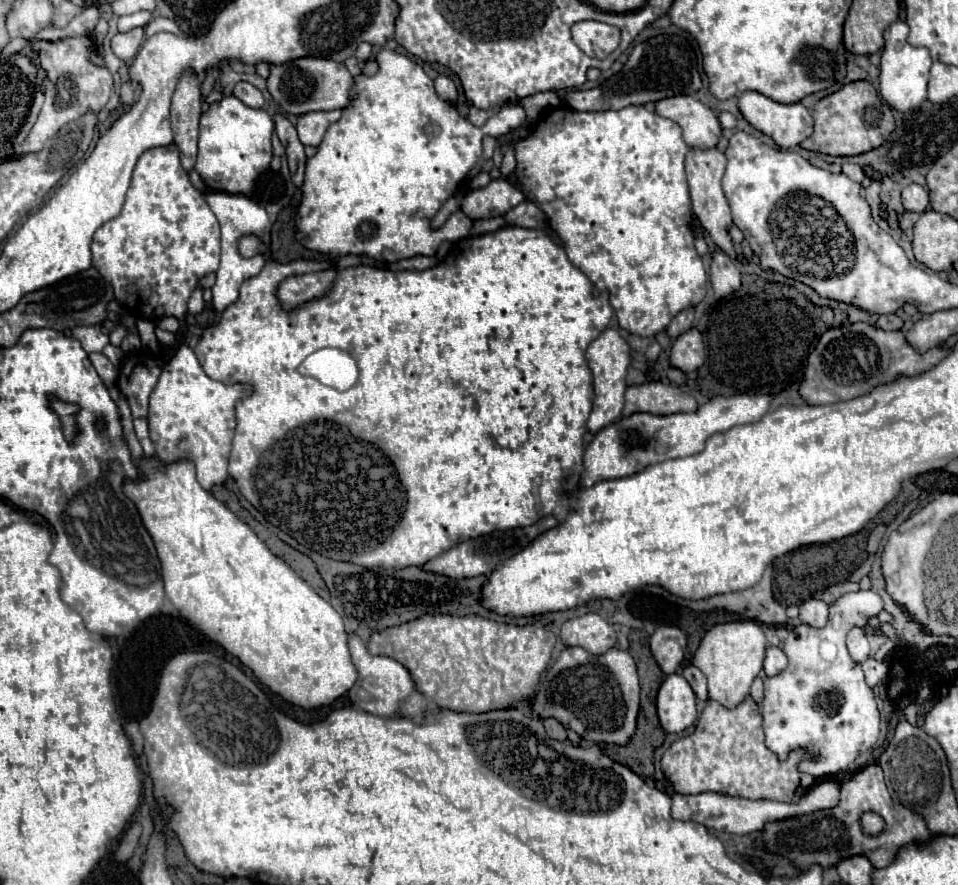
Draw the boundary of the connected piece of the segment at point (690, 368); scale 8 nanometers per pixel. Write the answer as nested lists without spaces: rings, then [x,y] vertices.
[[[692,328],[684,334],[680,334],[674,340],[672,354],[670,354],[670,364],[680,368],[682,372],[694,372],[704,364],[704,342],[702,334]]]

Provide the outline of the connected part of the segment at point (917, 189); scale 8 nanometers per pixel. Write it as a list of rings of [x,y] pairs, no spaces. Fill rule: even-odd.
[[[910,184],[902,190],[902,204],[910,212],[924,212],[930,204],[928,190],[920,184]]]

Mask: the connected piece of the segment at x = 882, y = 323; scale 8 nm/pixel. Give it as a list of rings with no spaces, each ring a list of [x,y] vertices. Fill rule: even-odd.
[[[882,314],[878,318],[876,326],[882,328],[882,330],[902,330],[904,322],[902,322],[902,318],[898,314]]]

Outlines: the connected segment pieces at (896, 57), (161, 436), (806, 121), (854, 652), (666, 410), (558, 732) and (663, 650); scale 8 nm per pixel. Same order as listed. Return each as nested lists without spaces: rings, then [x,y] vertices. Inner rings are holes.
[[[896,20],[890,24],[884,32],[884,52],[882,52],[882,64],[880,64],[880,94],[882,98],[896,110],[910,110],[918,108],[926,100],[926,86],[930,78],[930,64],[932,58],[926,48],[916,48],[908,44],[908,24],[904,20]]]
[[[180,344],[176,354],[164,366],[150,396],[148,428],[160,462],[168,466],[178,460],[192,460],[204,490],[224,484],[228,478],[228,458],[236,428],[234,404],[246,396],[246,392],[250,392],[250,388],[242,388],[242,384],[228,386],[208,378],[192,348]]]
[[[744,92],[738,98],[738,108],[742,112],[742,116],[762,134],[770,136],[782,150],[792,150],[794,146],[798,146],[804,138],[808,138],[814,132],[814,120],[810,116],[810,112],[800,104],[778,104],[758,92]]]
[[[852,628],[848,632],[846,646],[856,664],[862,664],[870,656],[870,646],[868,646],[868,640],[866,640],[866,634],[862,628]]]
[[[646,382],[640,386],[630,386],[624,394],[626,406],[624,416],[634,412],[654,412],[654,414],[676,414],[676,412],[696,412],[698,400],[678,386],[666,386],[662,382]]]
[[[552,718],[544,720],[544,728],[546,728],[546,734],[548,734],[550,738],[554,738],[554,740],[560,740],[560,742],[566,742],[566,740],[568,740],[564,726],[558,724],[556,720],[552,720]]]
[[[660,626],[650,636],[652,654],[664,674],[674,674],[684,660],[686,634],[676,626]]]

